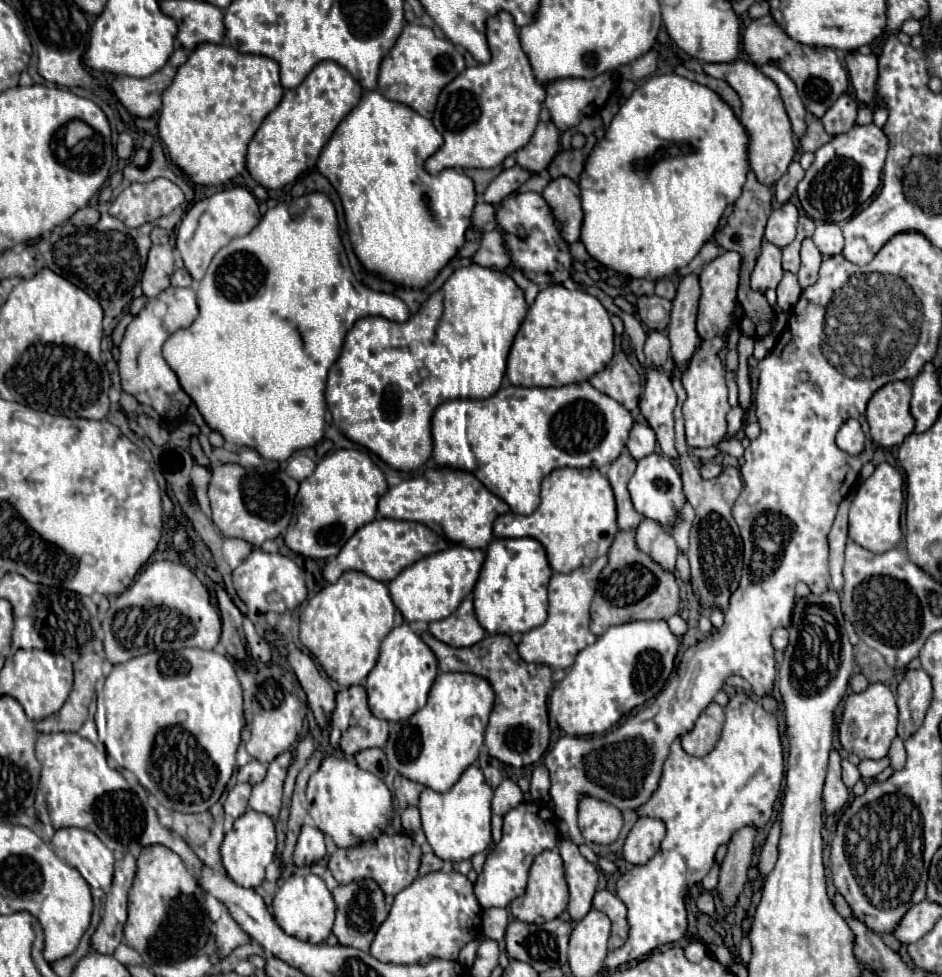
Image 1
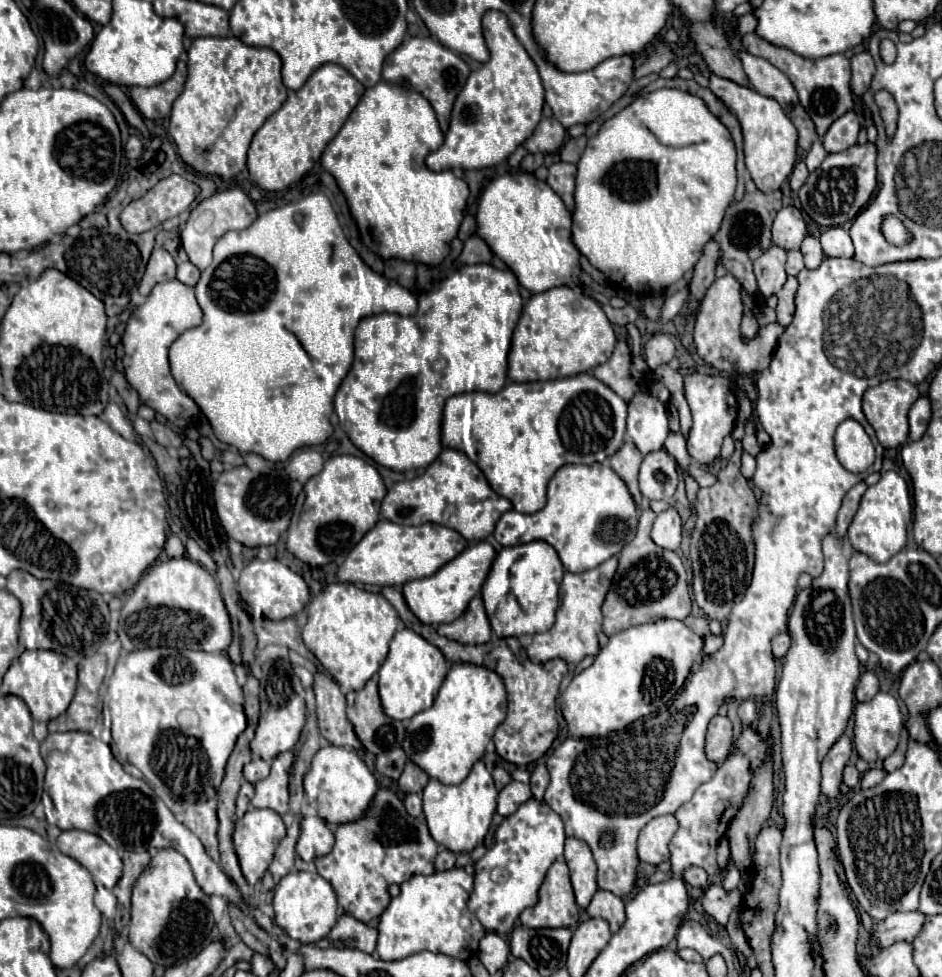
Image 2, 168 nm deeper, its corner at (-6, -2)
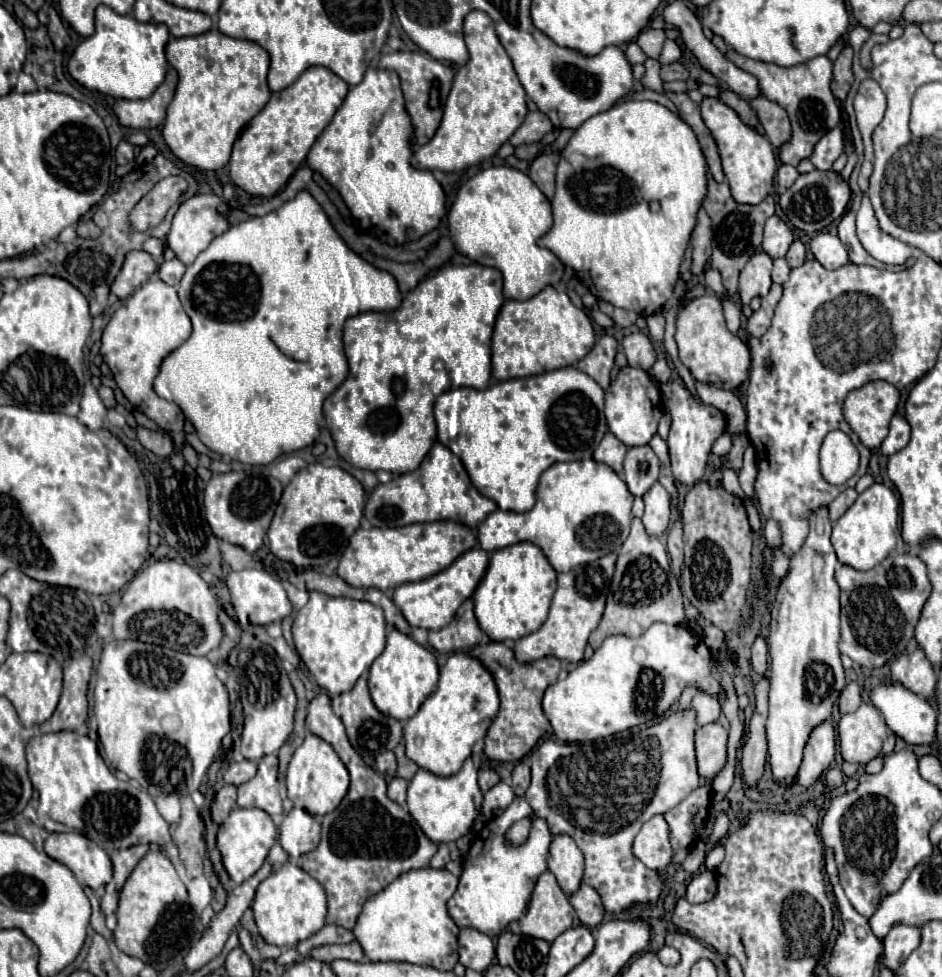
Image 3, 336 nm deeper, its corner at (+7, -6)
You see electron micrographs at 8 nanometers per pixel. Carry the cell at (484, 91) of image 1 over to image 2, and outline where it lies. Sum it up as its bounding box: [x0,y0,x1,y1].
[427,11,543,171]

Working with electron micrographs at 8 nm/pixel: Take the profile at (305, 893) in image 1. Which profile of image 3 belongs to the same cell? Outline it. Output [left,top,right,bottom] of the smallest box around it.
[252,861,326,947]

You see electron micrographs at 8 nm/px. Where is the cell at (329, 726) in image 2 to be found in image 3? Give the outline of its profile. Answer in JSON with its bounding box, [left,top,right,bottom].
[296,693,438,929]

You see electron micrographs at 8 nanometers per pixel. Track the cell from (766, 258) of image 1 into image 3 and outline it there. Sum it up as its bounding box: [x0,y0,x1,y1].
[738,251,772,305]

